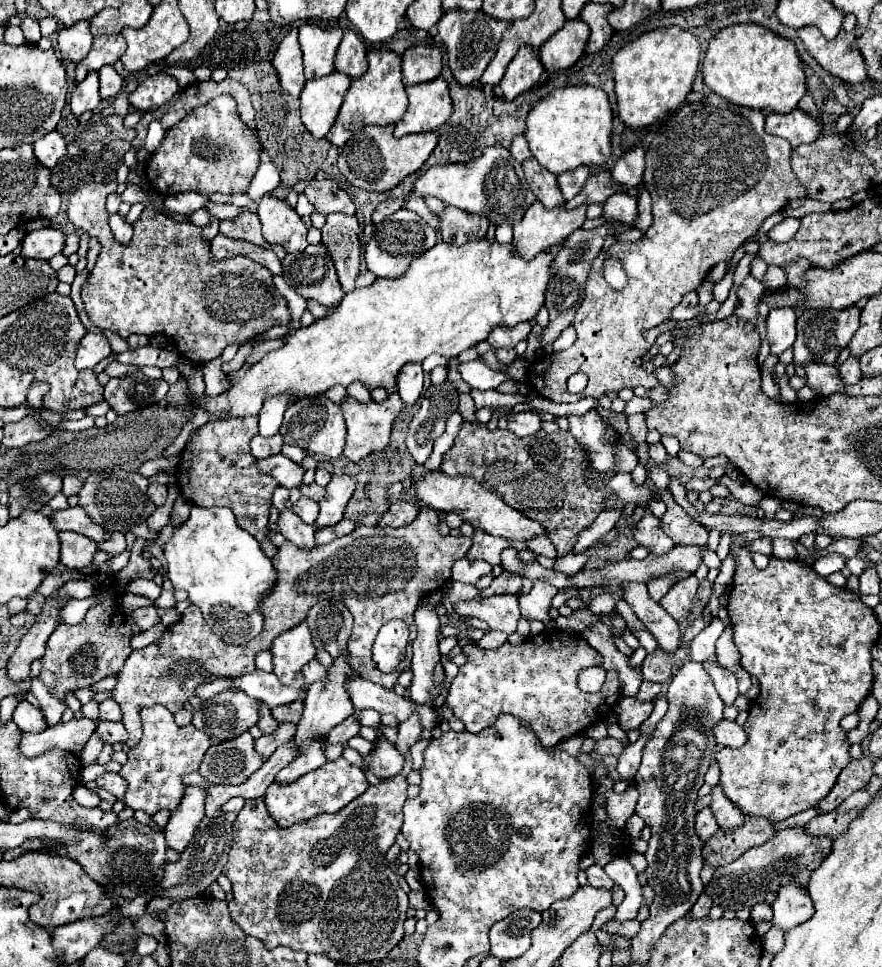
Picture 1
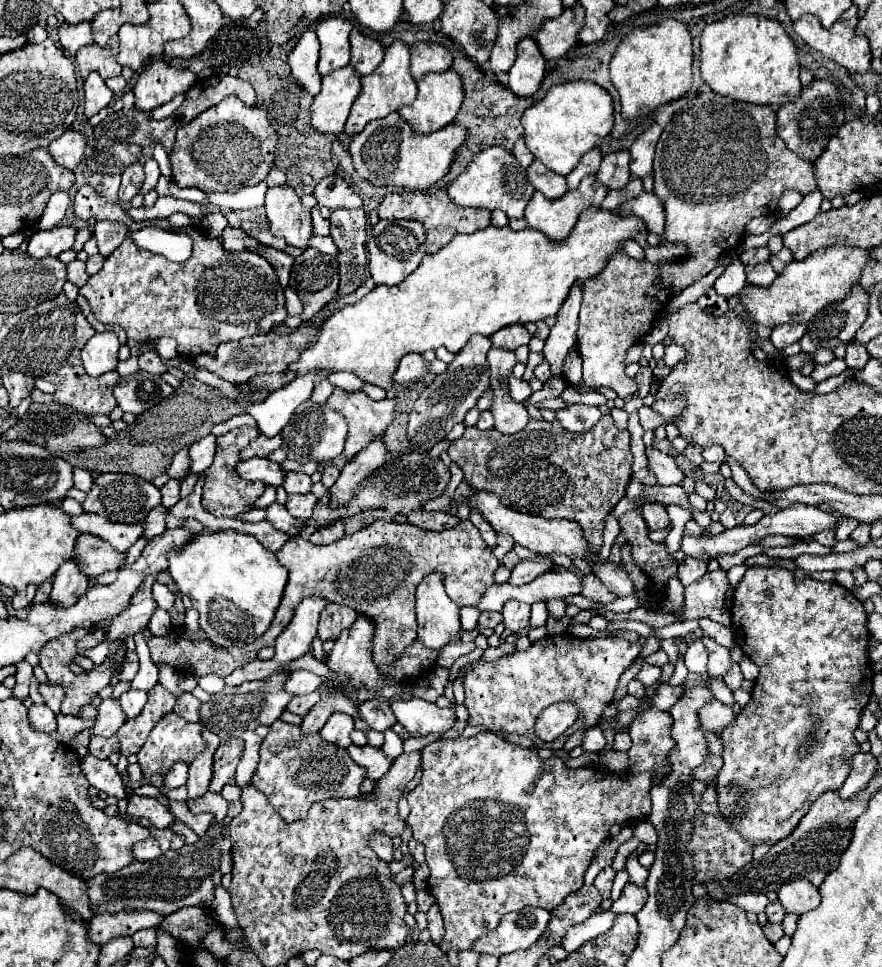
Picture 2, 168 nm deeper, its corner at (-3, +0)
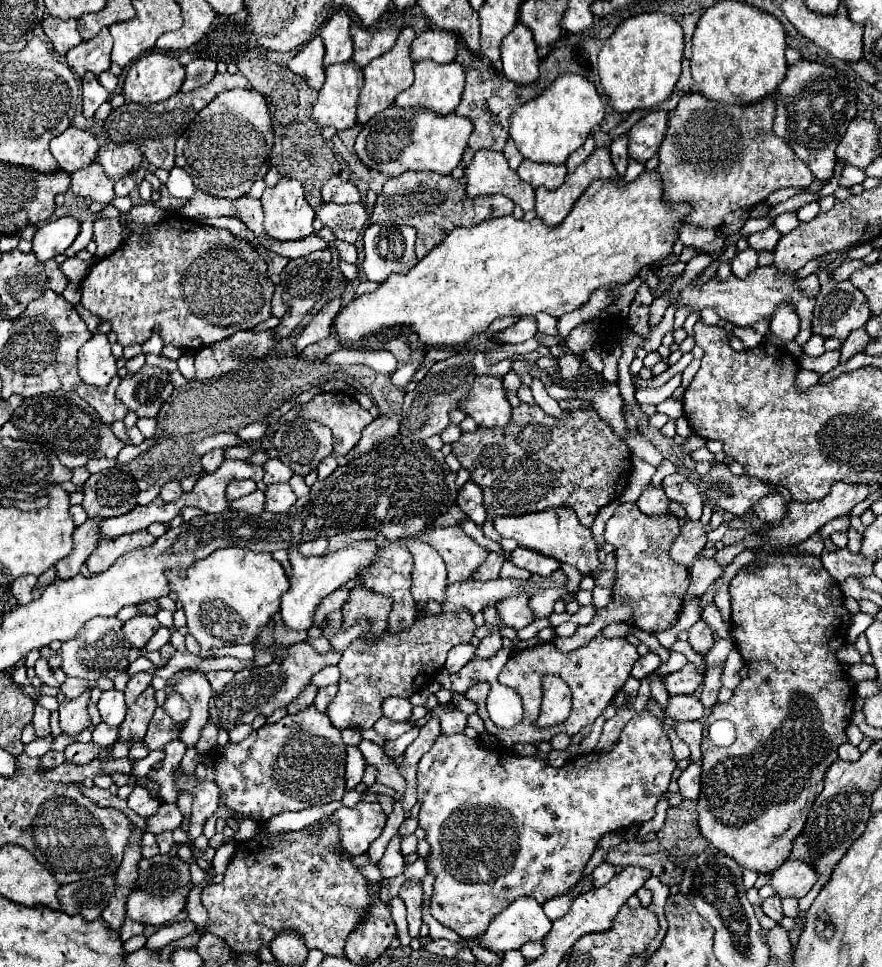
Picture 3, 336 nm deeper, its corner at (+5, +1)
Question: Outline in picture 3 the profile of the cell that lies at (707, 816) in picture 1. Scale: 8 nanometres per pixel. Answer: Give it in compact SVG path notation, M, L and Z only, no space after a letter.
M695 761L679 777L679 781L677 781L679 783L679 793L685 799L697 799L697 795L699 795L699 779L701 779L701 761Z

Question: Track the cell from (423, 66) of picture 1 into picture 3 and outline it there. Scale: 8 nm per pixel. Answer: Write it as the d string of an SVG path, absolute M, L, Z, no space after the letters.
M427 29L411 45L411 59L423 61L433 59L437 63L451 63L457 55L457 33L445 29Z

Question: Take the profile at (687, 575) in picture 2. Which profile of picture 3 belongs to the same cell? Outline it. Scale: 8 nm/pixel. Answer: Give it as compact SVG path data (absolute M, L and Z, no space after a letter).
M685 521L681 533L675 537L671 545L669 555L673 557L675 563L691 567L695 555L703 551L705 543L707 543L707 535L703 531L703 525L699 521Z

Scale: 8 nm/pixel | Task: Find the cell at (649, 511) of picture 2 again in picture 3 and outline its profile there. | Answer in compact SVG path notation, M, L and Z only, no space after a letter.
M647 485L641 493L641 497L637 499L639 509L643 509L645 515L661 515L669 511L669 499L663 491L663 487L655 487L655 485Z

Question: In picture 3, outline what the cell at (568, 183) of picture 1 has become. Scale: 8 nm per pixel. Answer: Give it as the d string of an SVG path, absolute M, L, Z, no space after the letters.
M589 135L587 139L585 139L585 143L575 151L575 153L571 153L569 155L569 159L567 159L567 173L573 173L591 153L593 153L593 149L595 149L595 141L593 141L593 135Z

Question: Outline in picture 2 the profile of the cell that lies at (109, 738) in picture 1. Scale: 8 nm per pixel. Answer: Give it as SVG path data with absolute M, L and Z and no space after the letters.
M111 736L111 738L91 738L89 742L89 752L97 758L109 758L109 754L113 752L119 752L119 740L117 736Z

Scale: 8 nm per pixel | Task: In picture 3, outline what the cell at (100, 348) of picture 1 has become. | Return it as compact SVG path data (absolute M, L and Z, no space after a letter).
M93 335L79 349L79 377L97 387L105 387L117 375L117 359L111 353L107 335Z

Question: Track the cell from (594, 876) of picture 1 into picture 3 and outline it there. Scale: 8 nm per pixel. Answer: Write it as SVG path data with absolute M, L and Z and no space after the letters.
M601 863L601 865L593 871L593 885L595 885L595 887L605 885L607 881L611 881L613 875L615 875L615 867L609 865L609 863Z

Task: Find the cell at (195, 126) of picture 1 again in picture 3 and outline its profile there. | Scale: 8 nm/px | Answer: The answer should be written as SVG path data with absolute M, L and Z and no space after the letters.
M223 91L203 111L199 111L195 121L179 137L175 165L195 177L195 185L209 195L239 199L269 171L273 137L269 107L259 91Z

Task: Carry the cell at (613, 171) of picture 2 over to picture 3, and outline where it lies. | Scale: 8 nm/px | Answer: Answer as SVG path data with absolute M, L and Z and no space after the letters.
M621 135L611 143L611 159L613 159L617 173L625 175L627 159L629 159L629 155L627 155L627 135Z

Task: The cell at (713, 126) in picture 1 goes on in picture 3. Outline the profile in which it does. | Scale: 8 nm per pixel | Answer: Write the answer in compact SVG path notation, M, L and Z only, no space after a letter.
M701 93L685 95L677 109L671 113L669 129L659 147L659 167L667 201L687 201L693 205L687 215L687 223L705 229L715 229L723 225L727 213L753 207L765 201L771 193L785 187L809 187L815 181L811 169L793 153L793 149L773 133L775 119L775 99L767 97L753 105L723 105L703 97Z

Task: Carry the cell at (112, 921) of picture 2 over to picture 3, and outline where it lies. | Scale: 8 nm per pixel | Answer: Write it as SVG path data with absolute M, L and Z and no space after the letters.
M193 883L185 885L185 889L177 889L167 897L151 897L151 893L141 893L141 889L135 889L127 899L127 917L141 921L143 925L173 923L175 915L185 909L191 887Z

